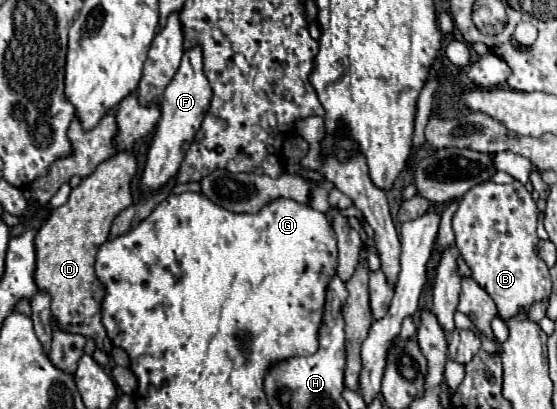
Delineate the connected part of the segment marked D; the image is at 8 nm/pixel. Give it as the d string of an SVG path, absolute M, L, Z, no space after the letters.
M119 151L115 157L103 161L95 173L85 177L81 185L71 191L65 205L51 211L35 239L35 283L41 291L51 295L53 317L59 321L61 329L93 337L99 347L103 347L103 339L107 337L101 323L101 299L105 297L105 287L101 287L93 263L97 247L109 237L113 219L133 203L131 181L135 173L137 159L131 151Z

